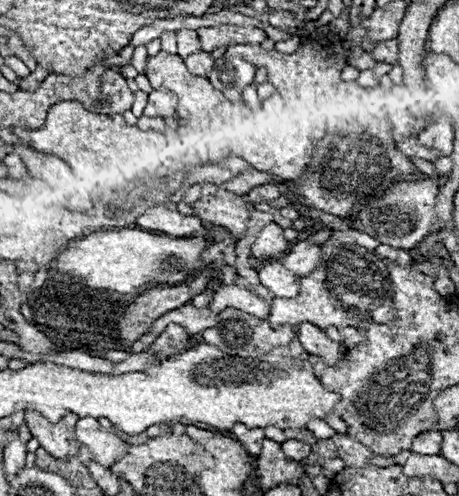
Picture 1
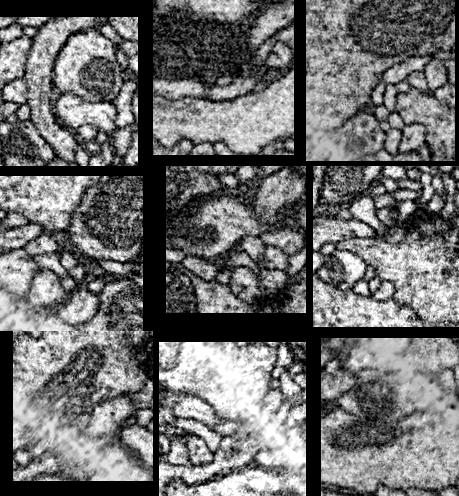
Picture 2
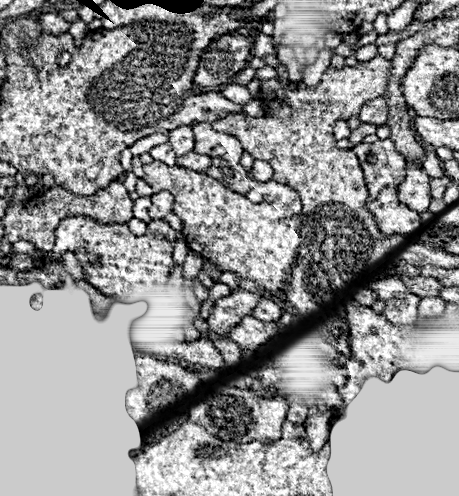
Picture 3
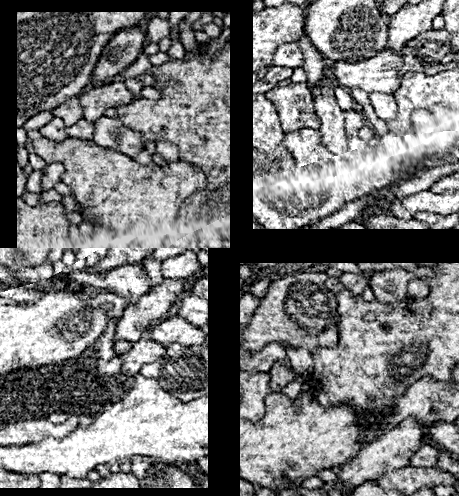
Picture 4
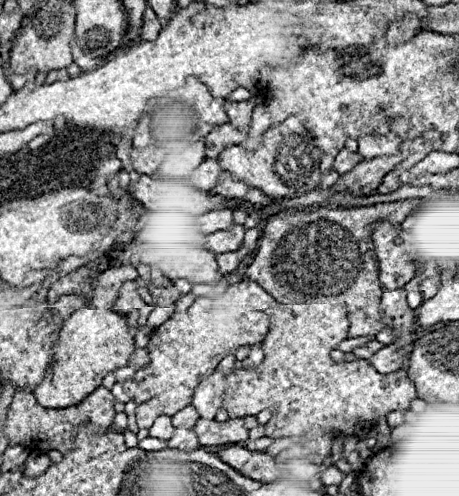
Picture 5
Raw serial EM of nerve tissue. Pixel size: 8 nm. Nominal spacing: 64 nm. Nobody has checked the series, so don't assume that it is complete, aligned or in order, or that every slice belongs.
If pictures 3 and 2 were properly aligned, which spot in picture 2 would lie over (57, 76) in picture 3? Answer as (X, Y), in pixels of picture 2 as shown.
(314, 9)

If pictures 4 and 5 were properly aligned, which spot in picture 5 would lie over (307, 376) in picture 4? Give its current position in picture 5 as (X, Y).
(260, 98)

